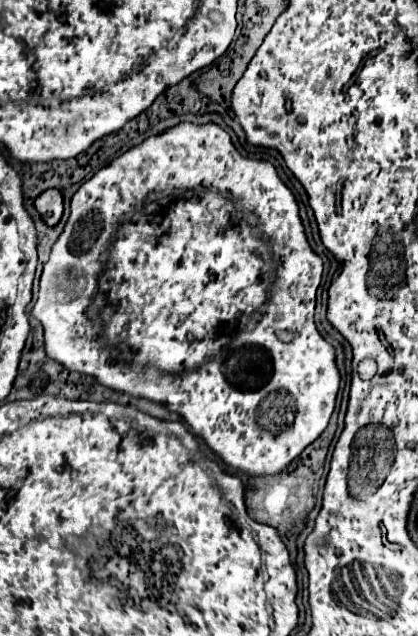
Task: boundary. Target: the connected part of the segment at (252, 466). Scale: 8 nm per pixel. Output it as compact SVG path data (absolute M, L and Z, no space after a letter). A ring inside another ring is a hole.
M180 123L180 125L176 125L176 127L172 127L170 131L166 131L164 135L158 135L158 137L150 137L150 139L146 139L142 145L138 145L138 147L132 147L130 151L126 151L124 155L120 155L118 159L114 159L108 167L104 167L104 169L100 169L90 181L86 181L78 191L76 191L76 195L72 197L72 205L70 205L70 217L68 217L68 221L66 221L66 227L64 227L64 231L62 231L62 235L58 237L58 241L54 243L54 247L52 247L52 253L50 253L50 259L48 259L48 263L44 265L44 273L42 273L42 277L40 277L40 299L36 301L36 305L34 305L34 317L44 325L44 339L46 339L46 355L50 357L50 359L54 359L54 361L58 361L58 363L62 363L66 369L70 369L70 371L80 371L80 373L88 373L88 375L94 375L102 385L106 385L106 387L110 387L110 389L116 389L116 391L124 391L124 393L128 393L128 395L132 395L132 397L146 397L146 399L152 399L152 401L156 401L156 403L160 403L160 405L164 405L168 411L174 411L174 413L180 413L182 417L184 417L184 421L192 427L192 431L194 433L198 433L198 435L202 435L204 437L204 441L206 441L206 445L214 451L214 453L218 453L222 459L224 459L224 463L226 465L230 465L230 467L234 467L234 469L242 469L242 471L246 471L246 473L250 473L250 475L276 475L276 473L280 473L282 469L286 469L290 463L292 463L292 459L296 459L326 427L328 427L328 421L330 421L330 415L332 415L332 411L334 411L334 405L336 405L336 393L338 393L338 385L340 385L340 373L338 373L338 369L336 369L336 361L334 361L334 347L330 345L330 343L326 343L322 337L320 337L320 333L318 333L318 329L316 329L316 325L314 325L314 297L316 297L316 289L318 289L318 285L320 285L320 279L322 279L322 259L312 251L312 247L308 245L308 241L306 241L306 235L304 235L304 227L302 227L302 221L300 221L300 217L298 217L298 205L296 205L296 199L294 199L294 195L290 193L290 189L280 181L280 177L278 177L278 173L276 173L276 169L270 165L270 163L266 163L266 161L252 161L252 159L244 159L238 151L236 151L236 147L230 143L230 137L228 137L228 133L222 129L222 127L218 127L218 125L214 125L214 123L210 123L210 125L204 125L204 127L198 127L198 125L192 125L192 123ZM158 183L164 183L164 187L162 189L166 189L166 191L176 191L176 205L174 205L174 201L168 205L168 211L158 211L156 215L152 215L152 219L150 221L146 221L146 223L132 223L134 219L130 219L130 221L124 221L122 225L118 225L118 221L122 221L122 217L126 217L126 213L134 213L134 209L142 209L143 205L145 205L146 200L154 191L160 191L160 185ZM236 202L241 211L242 219L238 219L238 217L234 217L234 219L230 219L230 213L232 213L232 209L234 209L234 213L236 213ZM102 275L102 289L96 293L96 287L98 287L98 277ZM90 307L94 307L96 309L96 319L94 319L94 313L90 313ZM256 309L261 309L258 314L256 326L252 331L244 331L244 329L240 329L240 321L242 321L242 317L246 315L246 313L252 313L252 311L256 311ZM278 331L292 331L292 339L290 341L282 341L282 339L278 339ZM236 341L244 341L244 367L224 367L224 363L222 363L222 357L224 355L228 355L228 353L234 353L234 351L240 351L240 347L238 347L238 343Z

